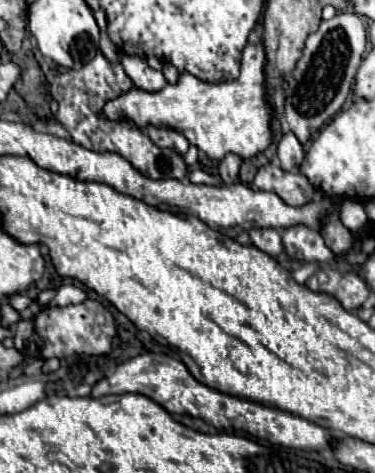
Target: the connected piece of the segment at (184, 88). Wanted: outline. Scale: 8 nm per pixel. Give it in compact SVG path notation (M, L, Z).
M259 40L255 46L247 44L243 48L243 60L241 60L241 76L233 82L203 82L193 74L179 74L175 84L167 84L163 90L159 92L145 92L139 88L129 90L127 94L119 96L117 100L111 100L105 104L103 112L107 114L109 120L119 120L119 118L129 118L133 120L139 128L145 128L149 124L155 126L167 126L173 128L177 132L183 132L183 136L195 144L201 152L205 152L211 160L223 160L227 154L237 154L241 160L253 158L259 152L265 152L271 144L273 144L273 110L271 104L267 100L267 84L265 84L265 64L267 64L267 56L265 56L265 46L263 40Z

